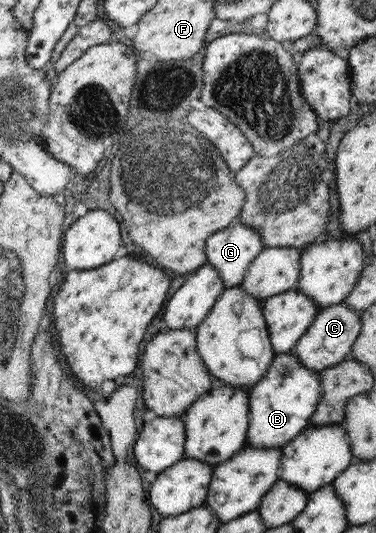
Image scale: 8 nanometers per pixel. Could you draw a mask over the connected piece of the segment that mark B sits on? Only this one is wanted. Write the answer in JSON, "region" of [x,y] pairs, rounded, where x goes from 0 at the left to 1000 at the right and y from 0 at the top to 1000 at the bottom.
{"region":[[[777,660],[731,664],[710,696],[660,732],[660,792],[649,827],[676,841],[750,841],[824,795],[854,735],[846,698],[798,683]]]}

